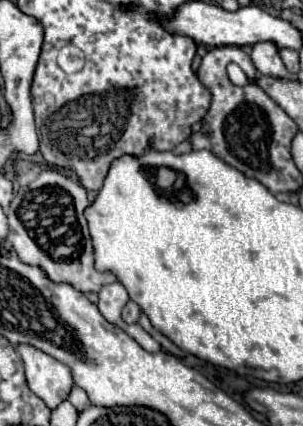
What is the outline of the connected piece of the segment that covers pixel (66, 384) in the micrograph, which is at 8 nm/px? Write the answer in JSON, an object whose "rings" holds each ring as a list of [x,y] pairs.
{"rings":[[[18,344],[16,350],[22,356],[28,388],[46,402],[48,408],[56,408],[68,398],[72,388],[72,372],[66,364],[44,354],[30,344]]]}

